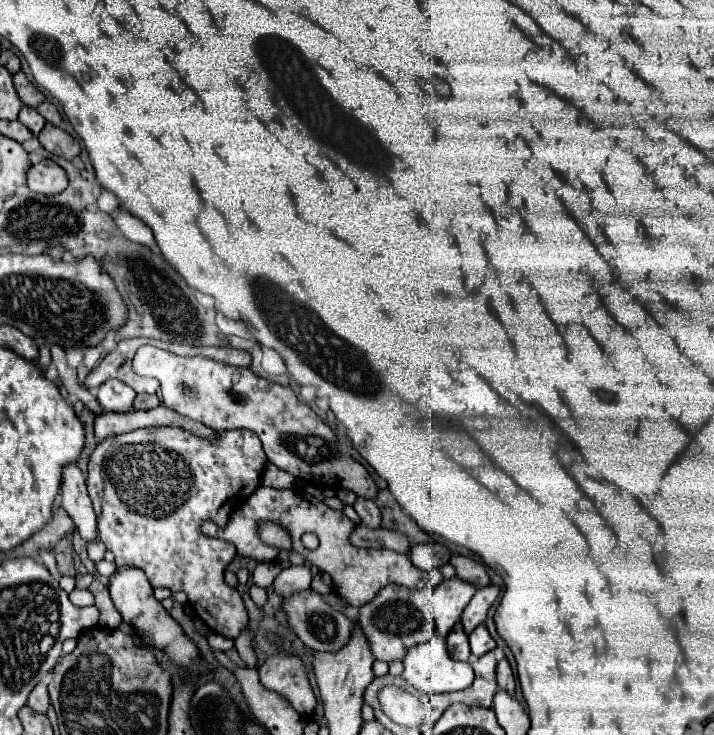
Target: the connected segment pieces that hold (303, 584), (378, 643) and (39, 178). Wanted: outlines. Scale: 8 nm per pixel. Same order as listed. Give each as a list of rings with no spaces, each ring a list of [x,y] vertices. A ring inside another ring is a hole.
[[[301,564],[301,566],[289,566],[289,568],[285,568],[277,578],[275,578],[275,582],[273,582],[273,586],[275,586],[275,590],[283,596],[283,598],[287,598],[289,594],[293,594],[293,592],[297,592],[297,590],[305,590],[309,584],[311,584],[311,578],[313,578],[313,574],[311,574],[311,568],[309,566],[305,566],[305,564]]]
[[[387,584],[387,588],[381,588],[375,600],[359,608],[359,626],[369,638],[371,652],[377,660],[391,662],[391,660],[403,660],[407,654],[407,648],[421,644],[429,640],[437,626],[435,620],[427,614],[423,614],[415,602],[413,602],[413,590],[397,586],[397,584]]]
[[[41,160],[39,164],[31,166],[31,170],[27,174],[27,186],[33,192],[45,194],[45,196],[55,196],[67,188],[67,174],[53,160]]]

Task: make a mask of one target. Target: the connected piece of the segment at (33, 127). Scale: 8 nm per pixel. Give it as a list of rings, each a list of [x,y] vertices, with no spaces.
[[[23,106],[19,112],[19,122],[23,122],[35,136],[41,132],[41,128],[45,126],[45,118],[31,106]]]

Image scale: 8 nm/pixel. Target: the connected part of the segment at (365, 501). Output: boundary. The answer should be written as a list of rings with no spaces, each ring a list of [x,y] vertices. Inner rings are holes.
[[[357,498],[355,504],[353,504],[353,508],[361,516],[361,520],[363,520],[365,526],[369,526],[369,528],[379,528],[381,526],[381,512],[375,506],[373,500],[369,500],[369,498]]]

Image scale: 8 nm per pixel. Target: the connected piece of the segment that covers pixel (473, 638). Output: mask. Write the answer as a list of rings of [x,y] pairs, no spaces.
[[[483,624],[479,628],[475,628],[475,632],[469,634],[469,642],[471,642],[471,654],[473,656],[483,656],[485,652],[489,652],[497,646],[495,640],[491,638],[489,630]]]

